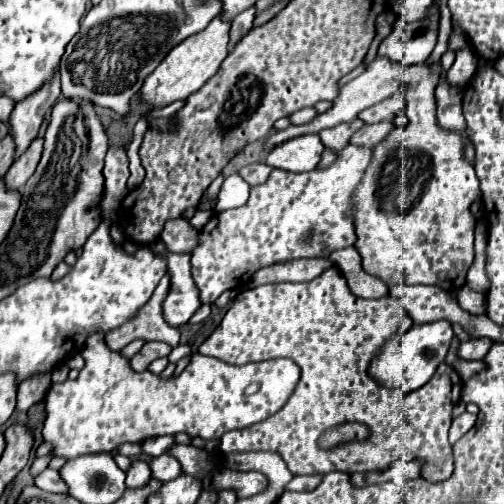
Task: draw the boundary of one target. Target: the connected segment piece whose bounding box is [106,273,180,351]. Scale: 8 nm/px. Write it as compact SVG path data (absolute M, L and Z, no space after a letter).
M170 273L162 277L154 295L140 309L140 315L132 319L132 323L124 323L120 331L112 331L112 335L106 335L106 345L112 351L120 351L124 345L128 345L134 339L146 339L146 341L164 341L176 347L180 337L178 329L170 327L162 315L162 303L168 297L168 289L170 289Z

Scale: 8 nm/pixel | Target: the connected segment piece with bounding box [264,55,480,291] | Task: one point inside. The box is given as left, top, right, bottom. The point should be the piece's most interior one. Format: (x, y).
(409, 218)

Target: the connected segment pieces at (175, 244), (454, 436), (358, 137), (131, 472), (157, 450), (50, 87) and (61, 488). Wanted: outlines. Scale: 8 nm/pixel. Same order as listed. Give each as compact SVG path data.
M182 217L176 221L168 221L164 225L160 239L166 245L170 245L170 251L174 251L174 253L192 253L194 247L198 245L198 235L200 235L200 231L194 229L190 225L190 221Z
M462 413L460 417L456 417L456 419L452 421L452 427L450 427L450 443L456 443L474 423L476 423L476 415Z
M380 121L376 125L364 125L360 131L356 131L356 135L352 137L354 145L366 145L366 147L374 147L378 145L390 131L392 131L392 123L390 121Z
M134 459L130 469L126 471L126 487L140 487L150 479L150 467L144 459Z
M148 437L140 443L140 447L142 447L144 455L158 457L158 455L166 453L168 445L172 445L172 443L174 443L174 437Z
M60 77L52 79L52 83L46 83L36 95L30 95L28 99L16 103L12 115L10 115L10 135L16 145L16 159L30 147L30 143L38 137L38 129L52 105L60 97Z
M46 469L42 471L36 479L34 485L42 491L50 491L50 493L66 493L66 485L62 483L62 479L58 477L58 471L54 469Z

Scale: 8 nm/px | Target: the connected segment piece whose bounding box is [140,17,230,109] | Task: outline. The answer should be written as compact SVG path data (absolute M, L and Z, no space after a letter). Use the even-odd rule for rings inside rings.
M216 17L216 19L212 19L212 23L208 23L208 27L204 31L200 31L200 33L188 37L184 43L176 45L166 55L166 59L152 71L152 75L148 75L146 81L142 83L140 103L156 109L156 107L170 105L178 99L184 101L192 93L196 93L208 79L212 79L218 73L220 63L226 59L228 29L230 29L230 23L224 23L220 17Z

